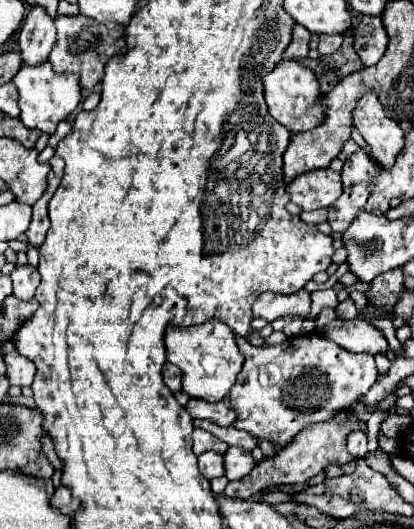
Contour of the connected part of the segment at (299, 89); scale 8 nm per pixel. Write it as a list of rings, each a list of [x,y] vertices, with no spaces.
[[[280,60],[270,74],[264,76],[264,100],[268,114],[286,126],[290,132],[304,132],[318,126],[324,118],[324,104],[320,102],[320,86],[316,74],[296,60]]]

